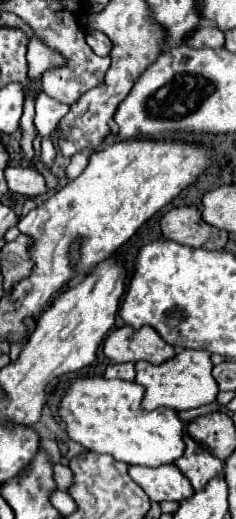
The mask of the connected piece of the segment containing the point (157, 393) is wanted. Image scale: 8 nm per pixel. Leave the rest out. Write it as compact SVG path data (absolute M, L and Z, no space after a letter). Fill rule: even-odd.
M182 350L174 358L166 360L164 364L148 364L138 362L136 364L136 382L146 388L144 408L154 410L160 406L174 408L176 412L200 408L204 404L212 404L218 396L218 384L212 376L212 362L210 352L206 350Z

